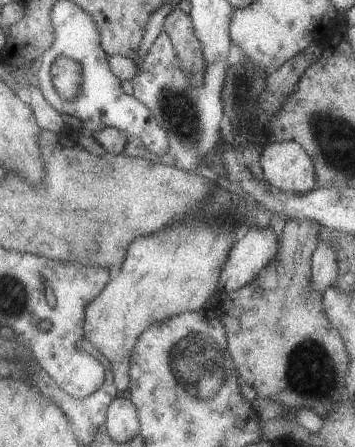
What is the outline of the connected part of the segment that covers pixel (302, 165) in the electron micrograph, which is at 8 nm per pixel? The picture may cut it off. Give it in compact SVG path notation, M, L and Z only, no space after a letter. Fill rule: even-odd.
M270 141L259 155L263 179L281 192L306 193L318 189L313 163L296 142Z

